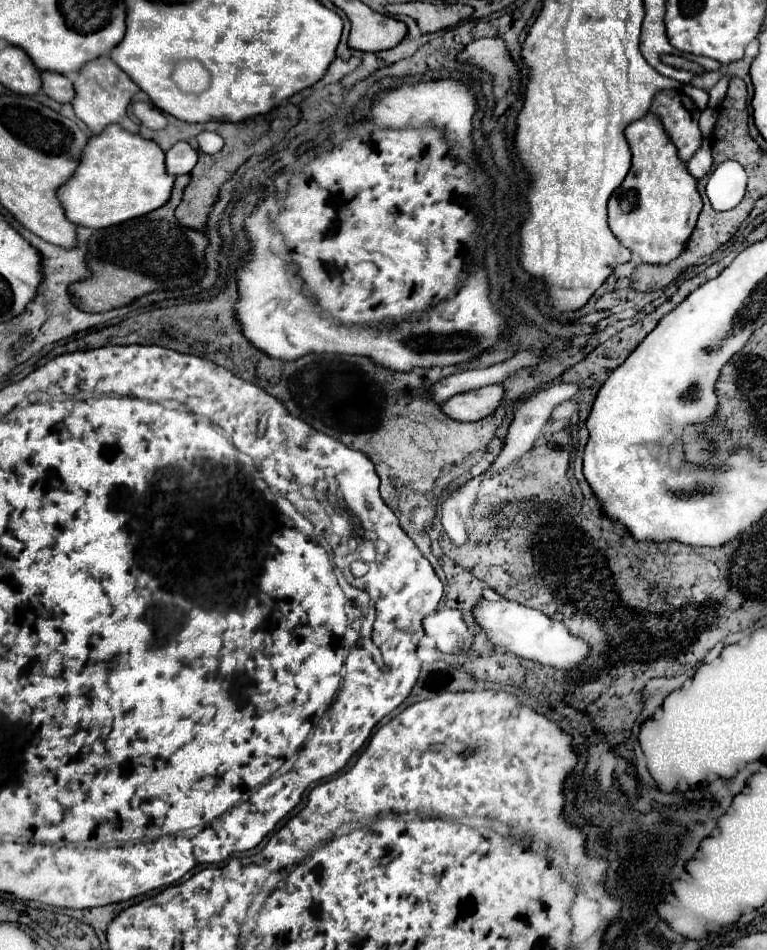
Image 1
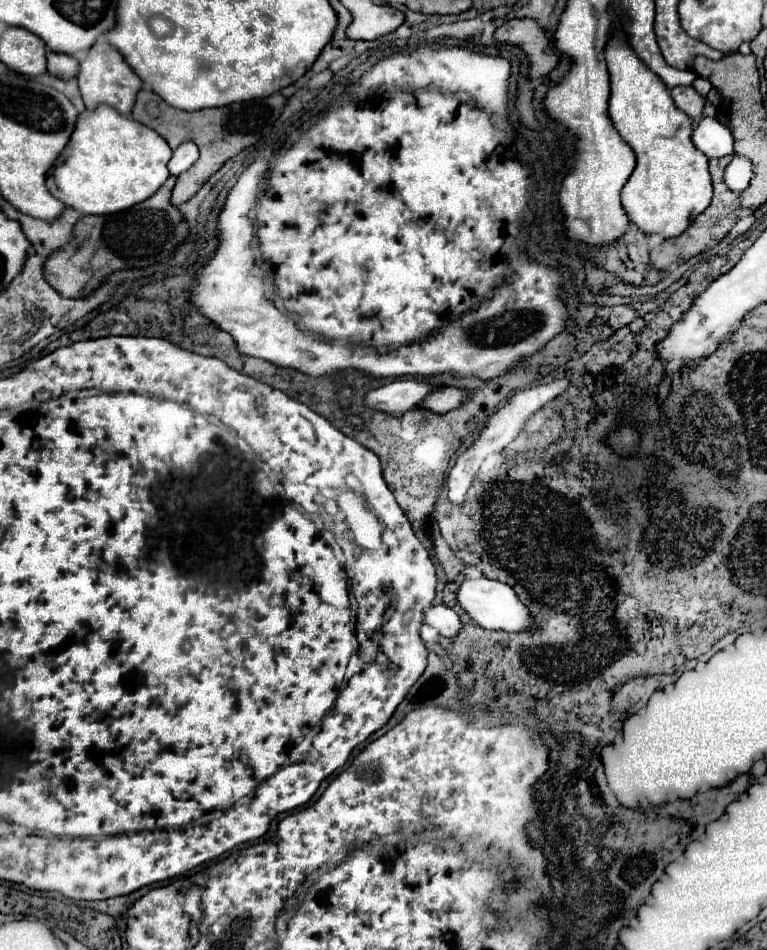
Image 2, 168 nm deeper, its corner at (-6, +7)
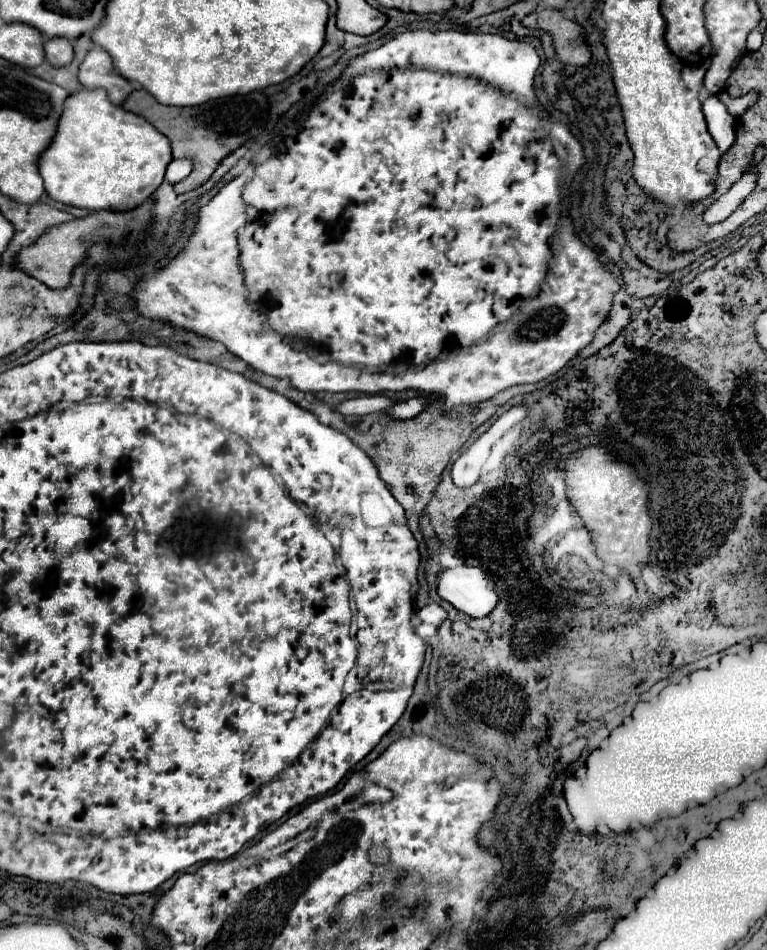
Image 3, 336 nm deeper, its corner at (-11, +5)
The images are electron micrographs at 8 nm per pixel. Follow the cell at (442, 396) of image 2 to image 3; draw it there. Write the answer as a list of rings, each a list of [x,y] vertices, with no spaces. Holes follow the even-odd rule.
[[[414,397],[414,399],[408,399],[408,401],[396,403],[392,407],[392,411],[388,411],[388,415],[396,417],[396,419],[412,419],[412,417],[420,415],[428,405],[430,405],[430,399],[426,399],[426,397]]]

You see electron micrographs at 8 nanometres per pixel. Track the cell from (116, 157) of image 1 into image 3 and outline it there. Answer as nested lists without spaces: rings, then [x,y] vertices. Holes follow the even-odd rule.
[[[82,89],[80,93],[68,97],[68,105],[64,107],[60,129],[56,133],[56,141],[44,151],[38,167],[44,179],[44,189],[54,201],[88,211],[128,211],[152,197],[152,193],[162,185],[170,161],[172,149],[168,137],[154,129],[144,117],[112,105],[104,89]]]

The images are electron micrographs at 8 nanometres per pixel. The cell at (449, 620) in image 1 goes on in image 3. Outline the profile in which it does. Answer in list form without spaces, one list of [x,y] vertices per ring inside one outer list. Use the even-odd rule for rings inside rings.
[[[438,603],[426,605],[426,607],[420,609],[416,615],[420,617],[420,621],[430,623],[430,625],[434,625],[434,627],[440,627],[440,625],[446,621],[446,617],[448,617],[448,613],[446,613]]]

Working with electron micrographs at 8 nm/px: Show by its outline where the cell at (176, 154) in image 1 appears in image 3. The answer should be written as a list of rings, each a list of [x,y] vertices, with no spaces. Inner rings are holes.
[[[186,157],[184,159],[172,159],[170,165],[168,165],[168,169],[166,169],[166,181],[174,185],[174,183],[186,179],[190,175],[192,167],[194,167],[192,161],[186,159]]]

